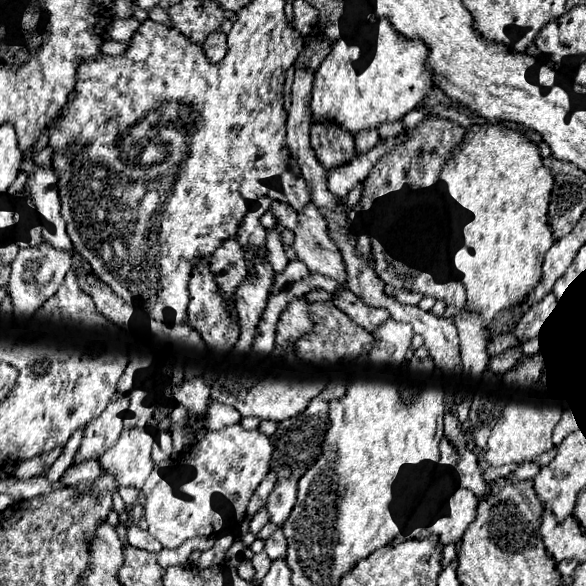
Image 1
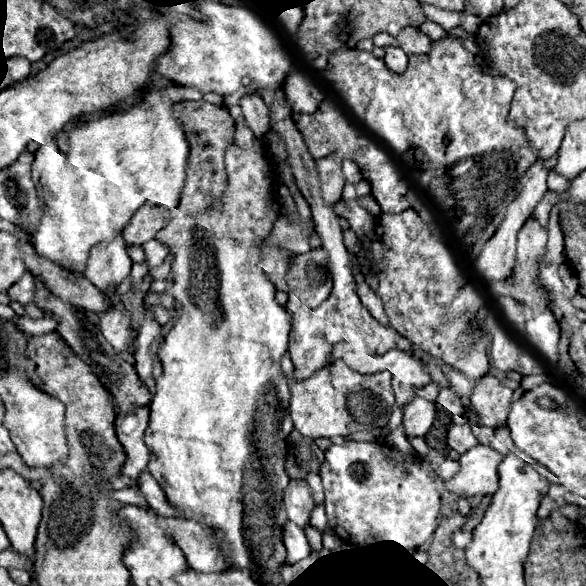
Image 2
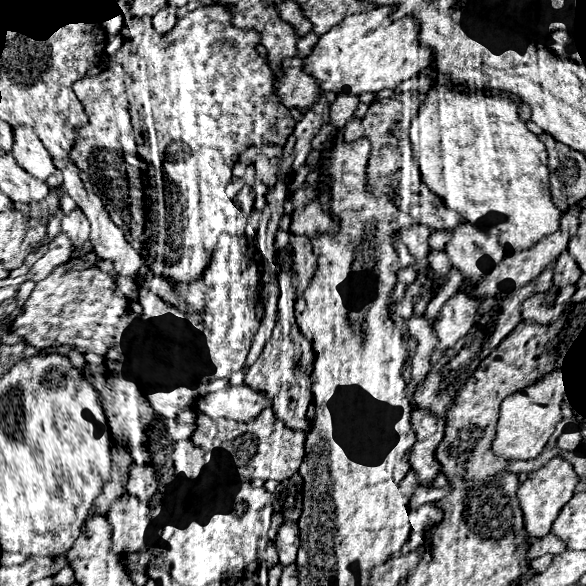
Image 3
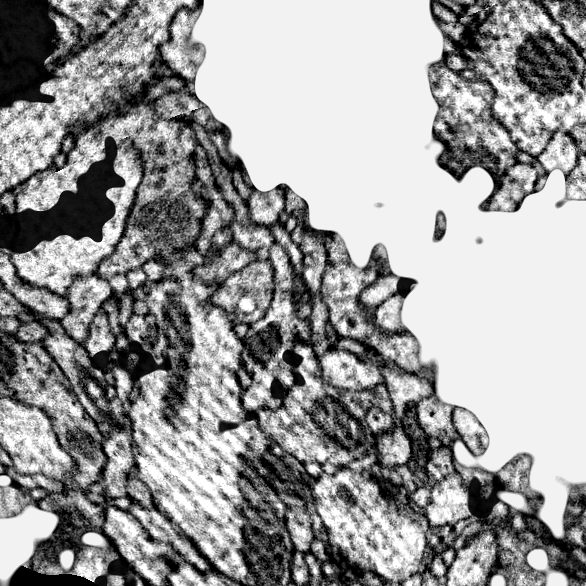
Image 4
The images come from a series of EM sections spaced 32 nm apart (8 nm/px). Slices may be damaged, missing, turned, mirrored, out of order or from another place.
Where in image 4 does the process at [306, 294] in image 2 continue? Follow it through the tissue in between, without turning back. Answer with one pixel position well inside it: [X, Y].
[253, 277]

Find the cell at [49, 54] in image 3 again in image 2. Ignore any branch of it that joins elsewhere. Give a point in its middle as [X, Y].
[537, 43]

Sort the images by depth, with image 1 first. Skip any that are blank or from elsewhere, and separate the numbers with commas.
1, 4, 3, 2

